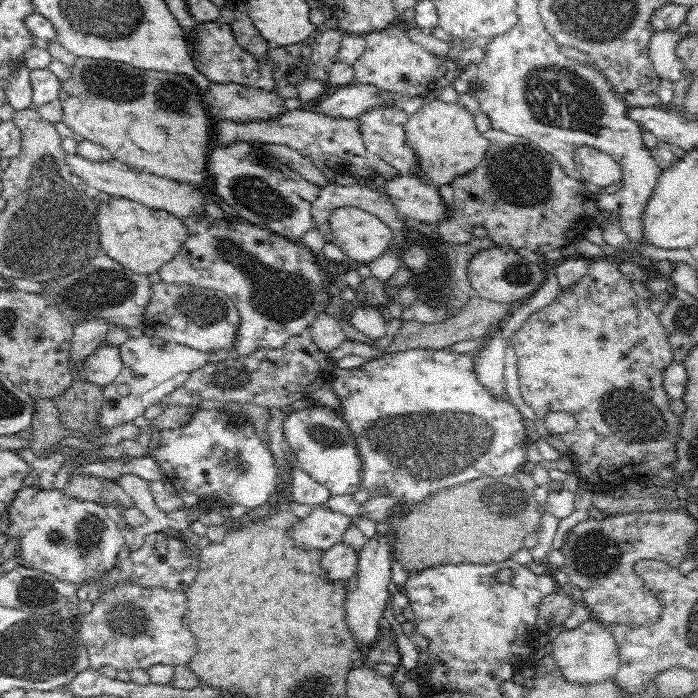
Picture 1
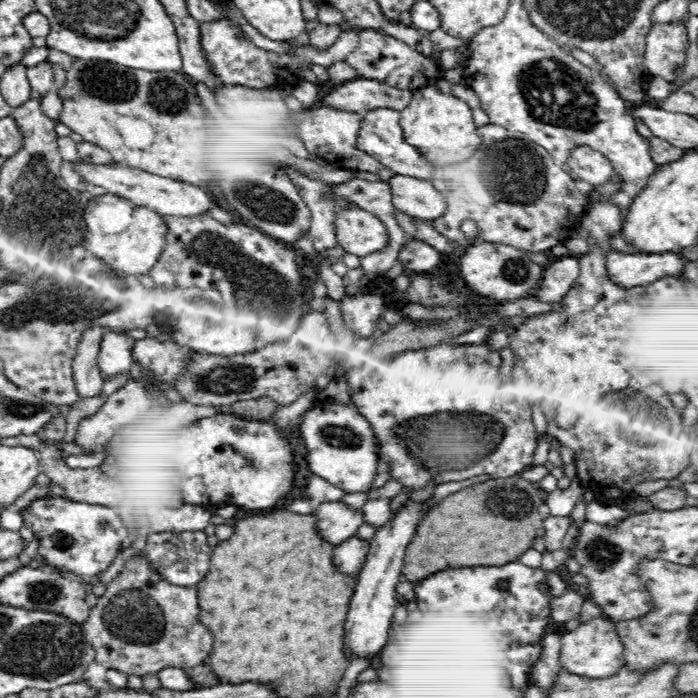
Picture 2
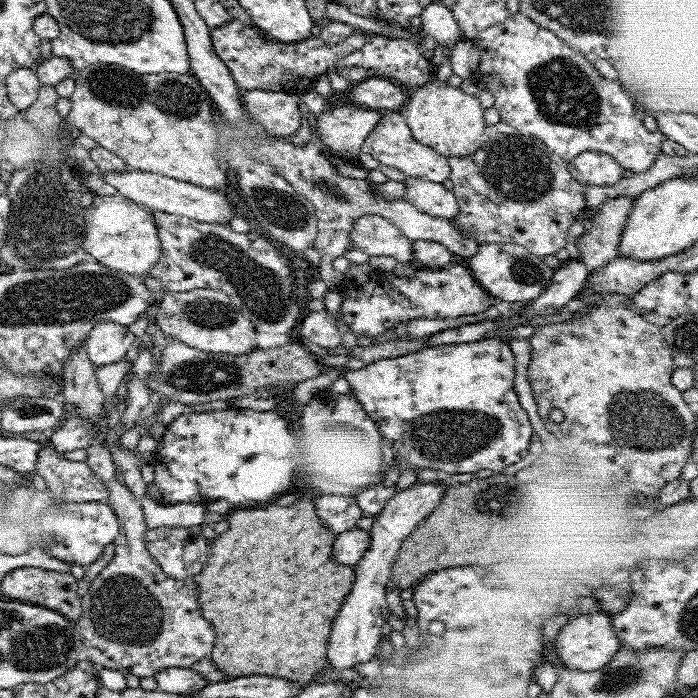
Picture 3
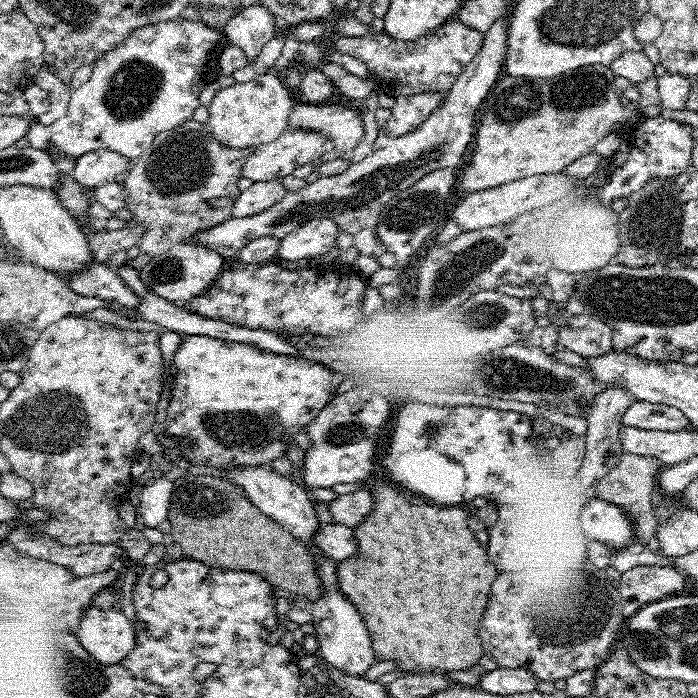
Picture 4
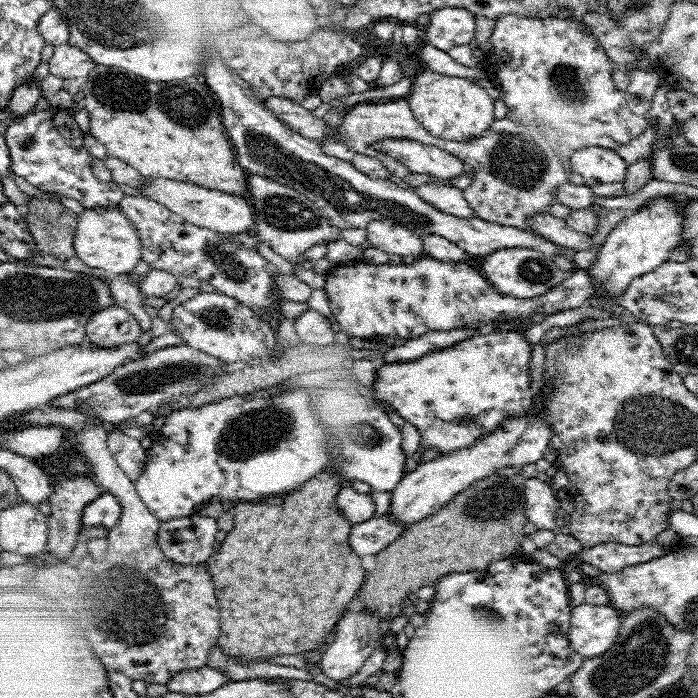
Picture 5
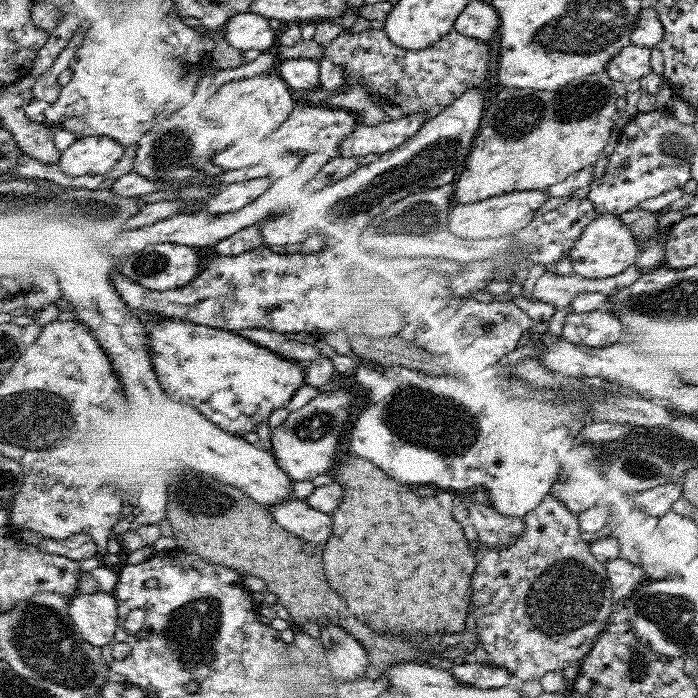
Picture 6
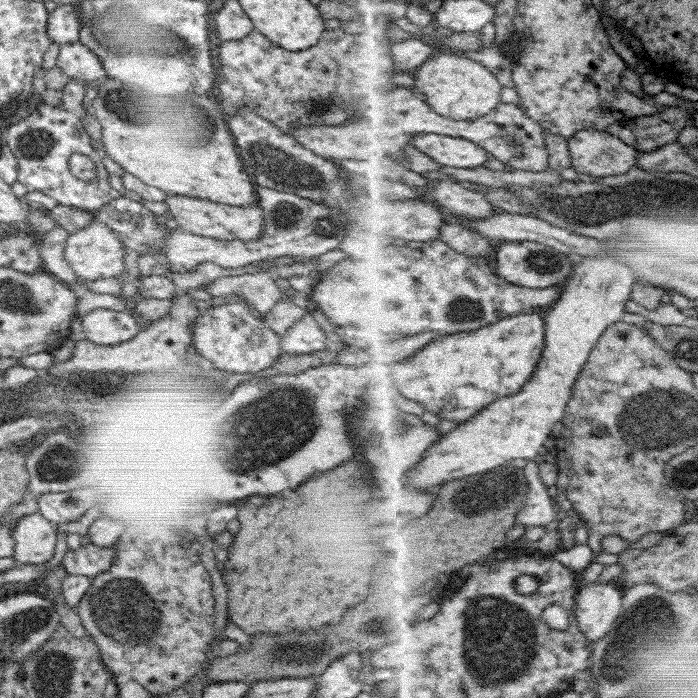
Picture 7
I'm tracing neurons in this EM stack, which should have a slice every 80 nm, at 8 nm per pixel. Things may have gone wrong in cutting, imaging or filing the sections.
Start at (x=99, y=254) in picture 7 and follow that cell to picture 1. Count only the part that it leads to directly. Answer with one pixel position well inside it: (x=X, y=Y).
(x=143, y=240)

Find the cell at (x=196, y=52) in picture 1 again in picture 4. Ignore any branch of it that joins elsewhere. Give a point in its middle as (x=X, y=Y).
(x=428, y=66)

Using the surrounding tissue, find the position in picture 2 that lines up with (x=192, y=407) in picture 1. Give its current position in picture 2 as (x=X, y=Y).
(x=199, y=409)

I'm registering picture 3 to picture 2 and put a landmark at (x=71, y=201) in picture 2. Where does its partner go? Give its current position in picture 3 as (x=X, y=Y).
(x=78, y=203)

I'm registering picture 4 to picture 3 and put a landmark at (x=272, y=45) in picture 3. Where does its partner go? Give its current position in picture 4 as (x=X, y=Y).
(x=425, y=45)

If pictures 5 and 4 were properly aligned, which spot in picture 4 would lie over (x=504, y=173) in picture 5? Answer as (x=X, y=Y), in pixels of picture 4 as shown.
(x=193, y=173)

